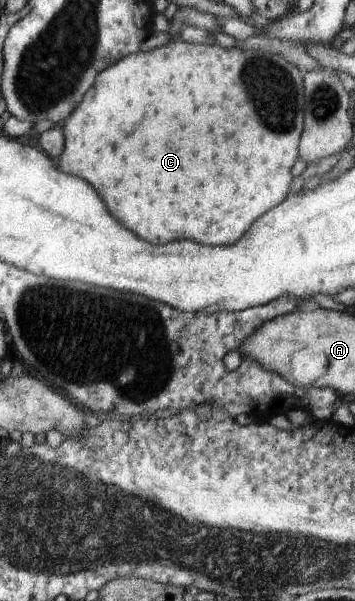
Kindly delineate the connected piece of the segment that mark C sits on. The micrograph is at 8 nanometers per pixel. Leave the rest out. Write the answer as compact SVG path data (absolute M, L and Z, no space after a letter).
M178 39L158 49L120 59L118 63L104 69L98 79L100 79L98 93L94 83L90 91L84 95L84 101L78 105L78 109L68 117L66 123L61 124L61 129L64 129L66 149L63 149L64 153L60 155L58 165L64 173L88 181L96 189L96 193L104 199L108 211L112 211L112 215L120 219L120 223L124 223L124 227L128 227L140 239L152 245L170 243L174 239L192 239L196 243L208 243L208 245L236 243L262 213L266 213L268 209L276 207L286 199L293 178L290 169L296 157L299 157L298 143L302 135L305 103L302 73L284 57L260 50L244 51L236 47L224 48L218 43L195 44Z

